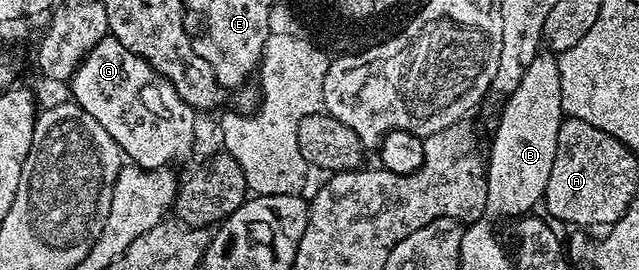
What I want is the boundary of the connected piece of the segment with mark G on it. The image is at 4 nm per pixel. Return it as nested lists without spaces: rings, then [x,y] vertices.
[[[110,37],[97,41],[71,76],[70,87],[73,102],[103,126],[134,166],[161,171],[192,154],[196,108],[190,107],[157,69],[125,49],[121,41]]]

